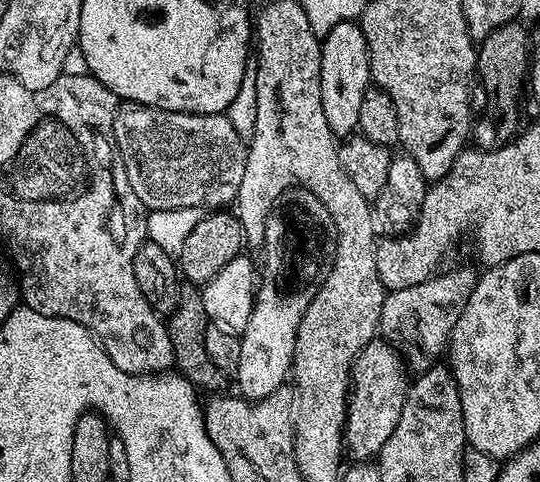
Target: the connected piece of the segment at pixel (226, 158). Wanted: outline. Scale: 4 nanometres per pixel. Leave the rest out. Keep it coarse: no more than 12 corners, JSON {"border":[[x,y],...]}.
{"border":[[125,103],[113,138],[146,210],[229,207],[225,115]]}

